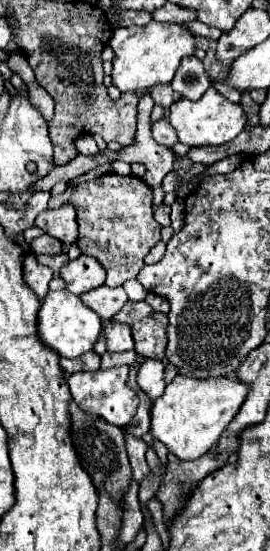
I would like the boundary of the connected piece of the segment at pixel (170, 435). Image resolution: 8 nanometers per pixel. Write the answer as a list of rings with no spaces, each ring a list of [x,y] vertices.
[[[178,374],[168,386],[166,392],[152,404],[152,424],[150,432],[156,440],[164,442],[168,450],[180,460],[196,460],[206,454],[212,444],[218,442],[220,434],[238,414],[240,406],[246,400],[248,384],[236,376],[218,376],[208,380],[198,380]]]

